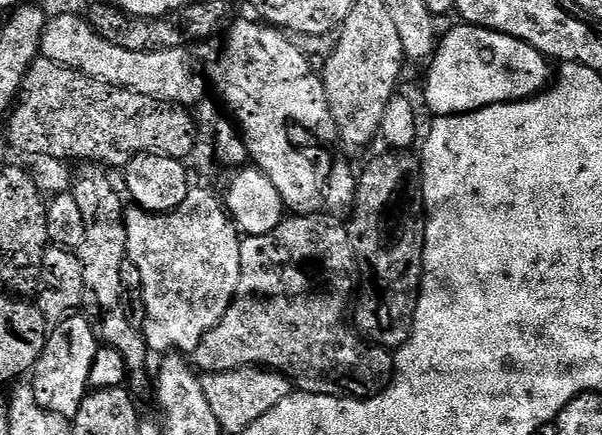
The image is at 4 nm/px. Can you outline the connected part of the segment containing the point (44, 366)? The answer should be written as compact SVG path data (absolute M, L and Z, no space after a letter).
M71 313L57 323L50 330L43 353L31 373L36 402L52 413L72 419L88 392L91 364L94 363L98 348L97 336L84 314Z

